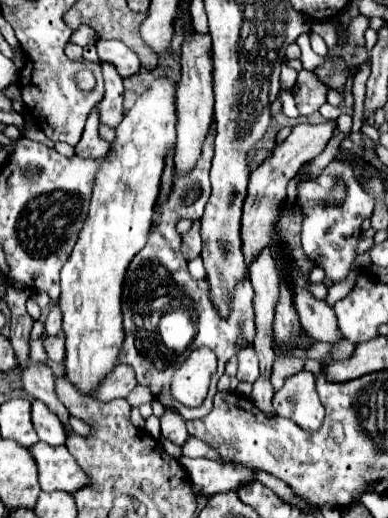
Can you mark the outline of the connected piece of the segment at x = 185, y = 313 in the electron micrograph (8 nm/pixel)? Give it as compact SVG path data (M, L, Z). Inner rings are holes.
M207 135L205 143L203 143L203 151L201 151L201 157L197 159L197 165L193 167L193 171L185 177L173 177L173 183L171 183L171 193L169 197L159 203L159 221L155 225L155 229L151 229L151 233L147 235L147 243L145 247L133 257L133 261L129 263L129 269L127 269L127 275L125 275L125 283L123 283L123 331L125 331L125 341L123 341L123 349L119 353L119 361L121 363L127 363L133 367L135 371L135 377L137 377L137 383L139 385L147 385L153 393L155 399L159 399L163 405L175 405L173 397L169 395L169 381L173 377L173 369L177 369L185 359L187 359L187 353L191 353L191 349L197 349L197 347L209 347L215 351L217 355L217 371L213 373L213 381L211 381L211 387L209 387L209 393L207 393L207 399L205 399L205 415L211 411L211 405L213 405L213 395L217 393L215 385L219 381L219 377L223 375L225 371L225 363L239 353L239 347L241 343L239 341L245 341L247 345L253 347L253 341L255 341L255 311L253 311L253 289L251 289L251 281L249 277L245 277L243 281L237 283L235 291L231 293L231 311L227 317L221 317L217 313L217 309L211 305L211 297L209 297L209 283L207 279L193 279L189 275L189 269L187 269L187 261L185 257L181 255L181 235L177 233L175 225L177 221L181 219L201 219L203 215L203 207L211 195L211 183L209 183L209 169L211 169L211 159L213 159L213 135ZM195 183L201 183L201 197L191 205L191 207L185 207L183 205L183 195L185 195L185 189L193 187Z

